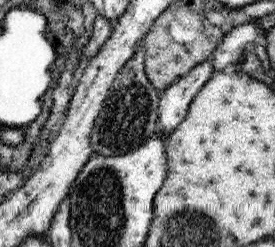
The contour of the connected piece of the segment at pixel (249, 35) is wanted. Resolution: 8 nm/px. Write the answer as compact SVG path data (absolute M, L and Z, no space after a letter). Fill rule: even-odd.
M247 22L231 27L209 58L213 70L222 71L229 64L237 64L246 50L245 47L253 45L257 34L259 34L257 23Z

